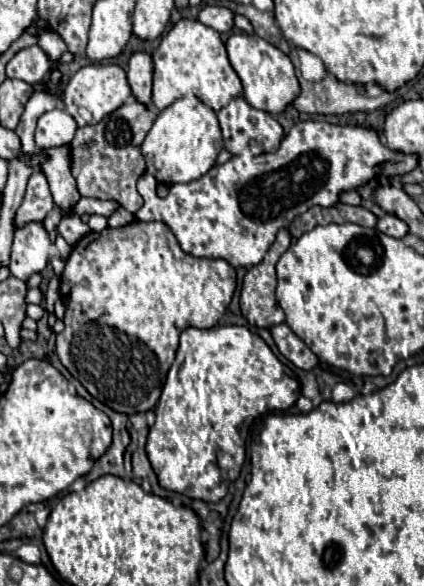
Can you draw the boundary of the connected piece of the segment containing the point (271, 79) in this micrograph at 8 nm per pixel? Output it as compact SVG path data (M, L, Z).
M247 33L231 35L225 47L231 65L243 83L243 97L249 105L253 105L255 109L263 109L267 113L279 113L293 101L293 97L297 97L299 81L295 77L293 63L277 47L273 47L271 43L257 35Z

